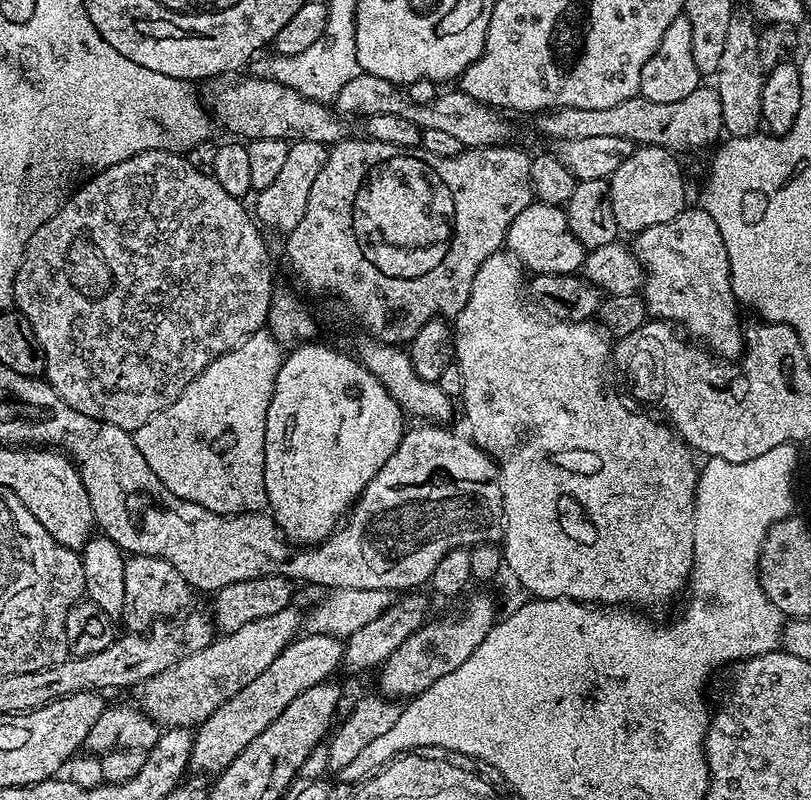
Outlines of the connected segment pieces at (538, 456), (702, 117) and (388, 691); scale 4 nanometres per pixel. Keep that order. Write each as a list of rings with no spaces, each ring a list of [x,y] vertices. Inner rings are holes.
[[[501,250],[501,251],[499,251],[499,252],[495,252],[495,253],[494,253],[494,254],[490,254],[490,258],[486,258],[486,262],[482,262],[482,266],[481,266],[481,267],[480,267],[480,269],[479,269],[479,270],[478,270],[478,274],[477,274],[477,275],[476,275],[476,277],[475,277],[475,278],[474,278],[474,286],[473,286],[473,287],[472,287],[472,289],[471,289],[471,290],[470,290],[470,298],[469,298],[469,299],[468,299],[468,301],[467,301],[467,302],[466,302],[466,306],[465,306],[465,307],[464,307],[464,309],[463,309],[463,310],[461,310],[461,311],[460,311],[460,313],[458,313],[458,315],[456,315],[456,317],[454,317],[454,335],[455,335],[455,338],[456,338],[456,358],[455,358],[455,361],[454,361],[454,363],[456,363],[456,364],[457,364],[457,365],[458,365],[458,367],[460,367],[460,369],[461,369],[461,370],[462,370],[462,374],[463,374],[463,375],[464,375],[464,394],[463,394],[463,397],[462,397],[462,403],[464,403],[464,416],[465,416],[465,418],[466,418],[466,419],[468,419],[468,424],[469,424],[469,426],[470,426],[470,427],[472,427],[472,432],[471,432],[471,431],[470,431],[470,436],[471,436],[471,439],[472,439],[472,440],[473,440],[473,441],[475,441],[475,443],[477,443],[477,444],[479,444],[479,445],[481,445],[481,446],[488,446],[488,443],[490,443],[490,442],[491,442],[491,440],[492,440],[492,435],[494,435],[494,434],[495,434],[495,432],[496,432],[496,436],[497,436],[497,438],[498,438],[498,439],[500,439],[500,440],[509,440],[509,442],[510,442],[510,443],[512,443],[512,449],[510,449],[510,450],[509,450],[509,452],[508,452],[508,453],[506,453],[506,454],[505,454],[505,456],[504,456],[504,457],[502,457],[502,458],[501,458],[501,457],[499,457],[499,460],[498,460],[498,467],[499,467],[499,470],[500,470],[500,485],[501,485],[501,486],[502,486],[502,494],[503,494],[503,495],[504,495],[504,522],[503,522],[503,525],[502,525],[502,551],[503,551],[503,563],[504,563],[504,564],[505,564],[505,565],[506,565],[506,568],[507,568],[507,571],[508,571],[508,570],[510,570],[510,571],[512,571],[512,576],[513,576],[513,578],[514,578],[514,579],[516,579],[516,580],[517,580],[517,582],[518,582],[518,583],[520,583],[520,584],[521,584],[521,586],[522,586],[522,587],[524,587],[524,588],[525,588],[525,590],[526,590],[526,591],[528,591],[528,592],[532,592],[532,593],[528,593],[528,594],[531,594],[531,595],[532,595],[532,596],[533,596],[533,597],[535,597],[535,599],[538,599],[538,600],[577,600],[577,602],[578,602],[578,603],[580,603],[580,604],[594,604],[594,605],[597,605],[597,606],[627,606],[627,607],[628,607],[628,608],[629,608],[629,609],[632,609],[632,610],[649,610],[649,609],[648,609],[648,608],[656,608],[656,607],[658,607],[658,606],[659,606],[659,604],[668,604],[668,603],[670,603],[670,602],[671,602],[671,600],[672,600],[672,599],[674,599],[674,598],[675,598],[675,596],[676,596],[676,595],[678,595],[678,594],[679,594],[679,592],[680,592],[680,591],[682,591],[682,590],[683,590],[683,588],[684,588],[684,591],[685,591],[685,589],[687,589],[687,588],[688,588],[688,587],[689,587],[689,584],[690,584],[690,577],[691,577],[691,575],[692,575],[692,563],[693,563],[693,562],[694,562],[694,518],[695,518],[695,517],[696,517],[696,477],[697,477],[697,475],[698,475],[698,460],[697,460],[697,464],[696,464],[696,460],[695,460],[695,458],[696,458],[696,459],[697,459],[697,457],[696,457],[696,456],[695,456],[695,455],[694,455],[694,452],[693,452],[693,449],[691,449],[691,448],[689,448],[689,447],[688,447],[688,445],[687,445],[687,444],[685,444],[685,443],[684,443],[684,441],[683,441],[683,440],[681,440],[681,439],[680,439],[680,437],[679,437],[679,435],[677,435],[677,433],[676,433],[676,432],[675,432],[675,431],[673,431],[673,429],[672,429],[672,428],[671,428],[671,427],[669,427],[669,425],[668,425],[668,424],[667,424],[667,423],[664,423],[664,424],[665,424],[665,425],[664,425],[664,424],[659,424],[659,422],[658,422],[658,421],[656,421],[656,420],[651,420],[651,418],[650,418],[650,417],[648,417],[648,416],[643,416],[643,414],[642,414],[642,413],[640,413],[640,412],[635,412],[635,410],[634,410],[634,409],[632,409],[632,408],[631,408],[631,406],[630,406],[630,405],[628,405],[628,404],[623,404],[623,402],[622,402],[622,401],[620,401],[620,400],[619,400],[619,398],[618,398],[618,397],[616,397],[616,396],[615,396],[615,394],[614,394],[614,393],[612,393],[612,392],[607,392],[607,390],[606,390],[606,389],[604,389],[604,379],[606,379],[606,378],[607,378],[607,376],[608,376],[608,368],[607,368],[607,364],[608,364],[608,340],[609,340],[609,337],[608,337],[608,336],[607,336],[607,335],[605,335],[605,333],[604,333],[604,332],[603,332],[603,331],[601,331],[601,329],[600,329],[600,328],[599,328],[599,327],[597,327],[597,325],[596,325],[596,324],[595,324],[595,323],[592,323],[592,322],[585,322],[585,323],[582,323],[582,324],[571,324],[571,322],[569,322],[569,320],[553,320],[553,319],[549,319],[549,320],[547,320],[547,319],[544,319],[544,320],[545,320],[545,321],[544,321],[544,320],[539,320],[539,318],[538,318],[538,317],[536,317],[536,316],[531,316],[531,314],[530,314],[530,313],[528,313],[528,308],[527,308],[527,306],[526,306],[526,305],[524,305],[524,296],[525,296],[525,300],[526,300],[526,280],[523,280],[523,278],[522,278],[522,277],[520,277],[520,272],[521,272],[521,273],[522,273],[522,268],[521,268],[521,265],[520,265],[520,264],[519,264],[519,263],[518,263],[518,262],[517,262],[517,260],[516,260],[516,258],[515,258],[515,257],[514,257],[514,256],[512,256],[512,255],[510,255],[510,254],[509,254],[509,253],[508,253],[508,252],[507,252],[507,251],[504,251],[504,250]],[[523,428],[532,428],[532,429],[530,429],[530,430],[529,430],[529,432],[528,432],[528,433],[526,433],[526,434],[525,434],[525,436],[524,436],[524,437],[522,437],[522,438],[521,438],[521,440],[520,440],[520,431],[522,431],[522,430],[523,430]]]
[[[701,86],[687,98],[678,102],[650,102],[642,95],[634,95],[618,106],[606,106],[606,110],[582,110],[552,108],[535,117],[536,128],[552,142],[573,140],[574,138],[595,138],[603,134],[609,138],[626,138],[633,146],[653,144],[667,148],[673,154],[696,152],[708,148],[724,132],[722,122],[722,102],[715,87]]]
[[[480,592],[477,596],[469,595],[468,601],[464,604],[464,609],[457,616],[444,616],[441,620],[429,619],[386,662],[378,669],[378,688],[383,695],[389,698],[411,698],[422,695],[427,688],[434,686],[438,678],[446,678],[450,670],[458,670],[478,646],[490,634],[490,630],[498,623],[496,616],[496,604],[487,596]]]

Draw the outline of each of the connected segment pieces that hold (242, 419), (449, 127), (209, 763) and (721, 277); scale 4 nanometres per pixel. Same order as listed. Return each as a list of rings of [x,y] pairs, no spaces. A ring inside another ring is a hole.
[[[271,331],[256,332],[234,350],[210,362],[210,366],[206,366],[206,370],[182,390],[173,404],[136,429],[134,439],[138,450],[142,450],[142,458],[150,462],[150,470],[162,478],[175,496],[198,502],[198,506],[206,506],[206,510],[221,514],[258,512],[267,505],[264,485],[266,410],[272,401],[281,359],[282,345]]]
[[[361,74],[346,82],[342,90],[338,90],[334,108],[337,113],[349,112],[352,116],[375,118],[394,114],[410,118],[410,122],[414,122],[414,126],[418,126],[421,130],[446,130],[452,137],[458,138],[458,142],[462,142],[465,149],[494,148],[507,145],[511,141],[508,139],[512,136],[512,124],[503,111],[478,102],[470,98],[470,94],[459,90],[443,92],[433,96],[427,104],[418,104],[401,85],[386,82],[386,78]]]
[[[304,634],[292,641],[288,647],[266,666],[250,686],[244,686],[234,698],[222,702],[214,714],[207,716],[200,725],[195,729],[192,738],[192,763],[191,771],[200,772],[205,768],[208,772],[219,774],[298,698],[310,686],[318,686],[325,683],[344,663],[345,641],[338,636],[327,636],[326,634]],[[304,636],[304,637],[303,637]]]
[[[688,206],[670,223],[635,233],[634,240],[636,258],[646,273],[642,295],[649,317],[657,316],[676,326],[685,324],[689,337],[707,346],[717,357],[735,361],[746,347],[746,332],[743,327],[740,329],[736,317],[738,301],[732,289],[730,258],[714,218],[703,207]]]

